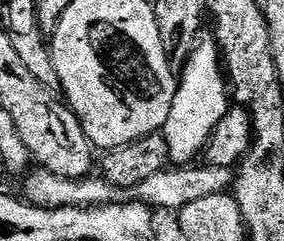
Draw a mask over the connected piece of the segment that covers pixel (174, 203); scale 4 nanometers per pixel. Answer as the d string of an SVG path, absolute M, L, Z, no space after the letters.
M203 163L200 164L200 169L196 167L168 167L163 172L153 175L153 178L145 179L144 183L139 183L137 187L128 190L119 189L109 184L102 177L92 175L83 177L81 180L67 180L64 177L53 175L47 169L34 168L25 178L25 194L24 198L33 205L39 205L48 209L59 209L61 206L77 206L79 208L92 208L100 205L122 204L124 199L130 201L140 201L143 204L148 204L159 209L172 209L178 211L184 209L189 203L193 203L193 199L201 199L205 195L217 195L218 193L226 193L232 188L233 173L232 170L222 169L221 167L213 167L212 165Z

